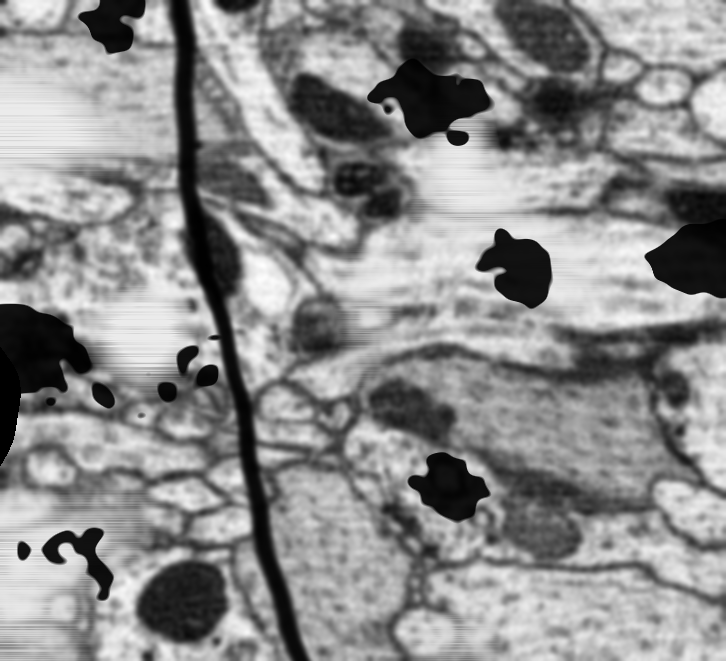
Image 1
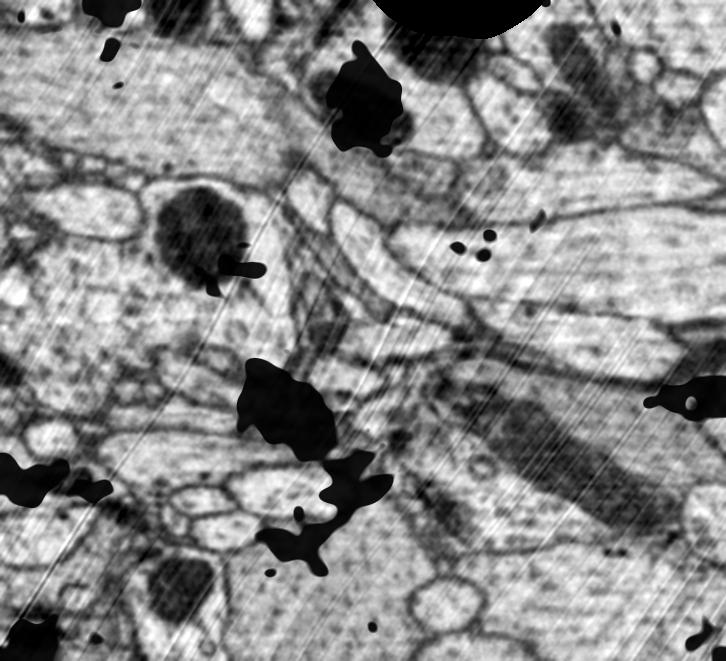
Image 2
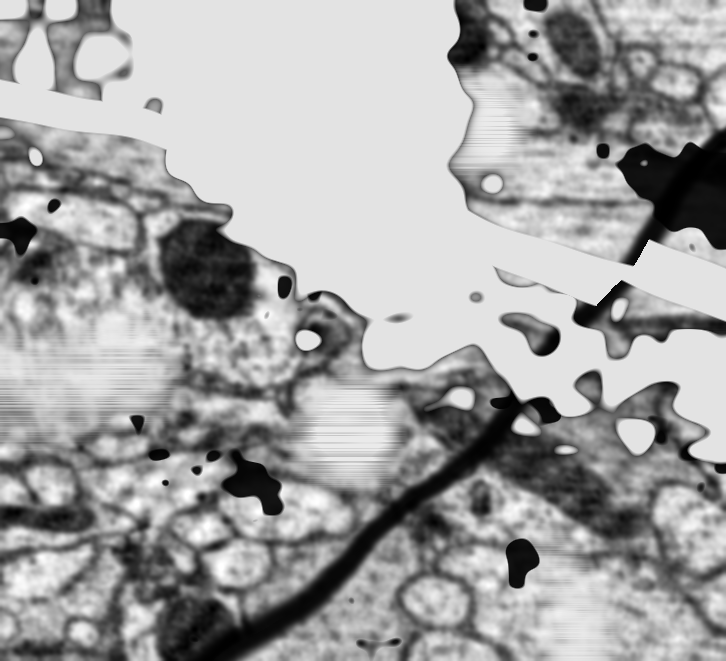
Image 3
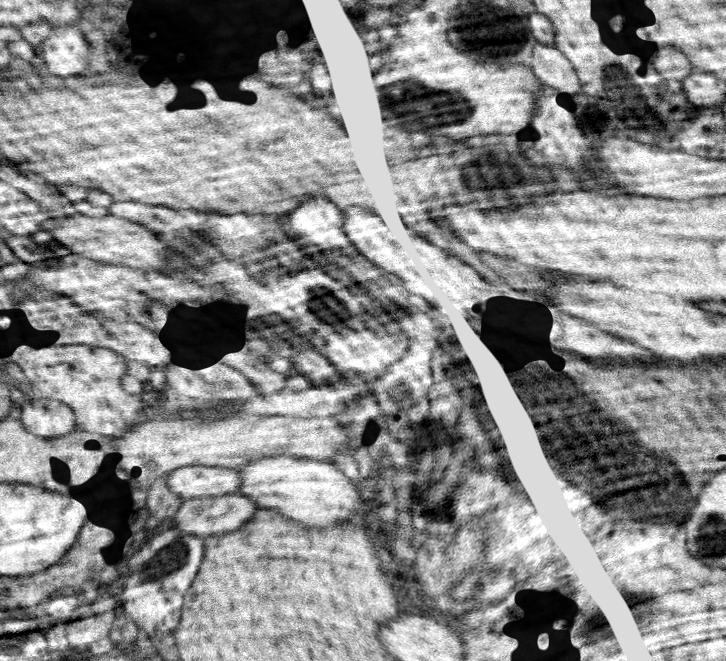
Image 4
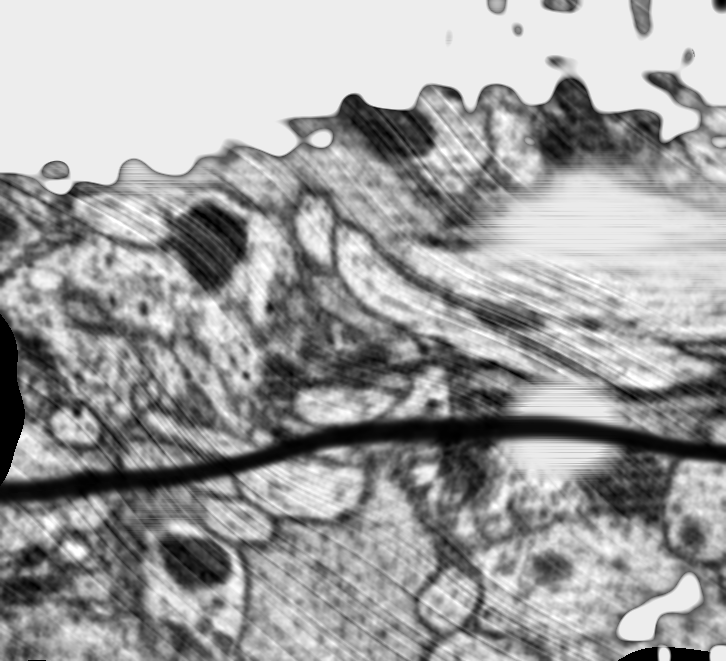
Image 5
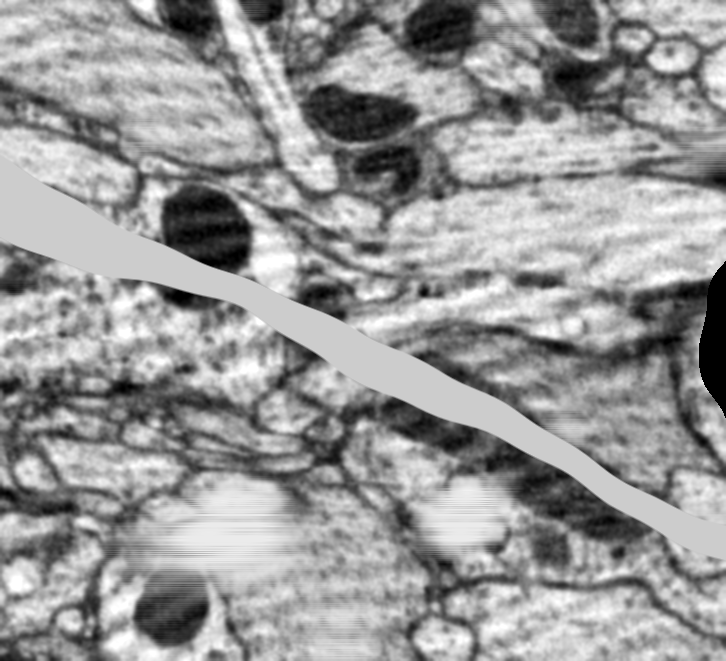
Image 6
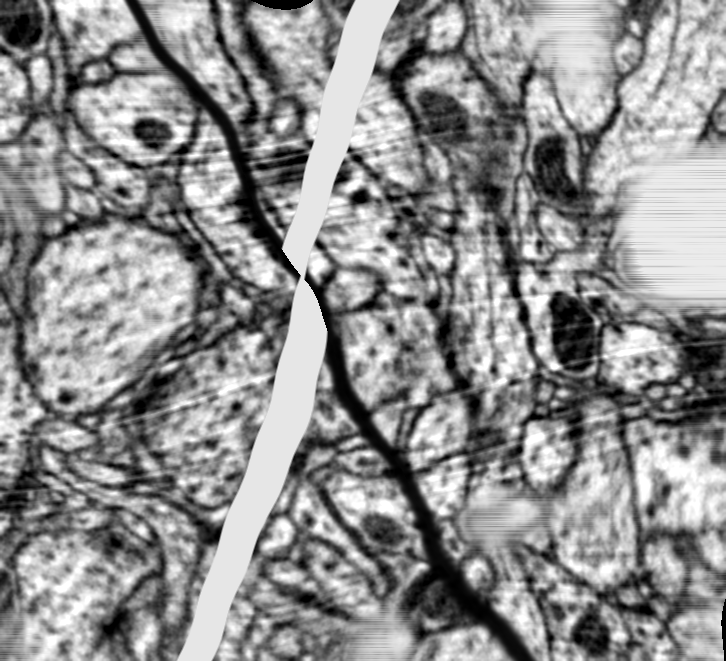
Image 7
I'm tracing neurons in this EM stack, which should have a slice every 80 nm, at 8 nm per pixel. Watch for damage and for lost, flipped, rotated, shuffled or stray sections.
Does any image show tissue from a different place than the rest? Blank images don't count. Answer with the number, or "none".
7

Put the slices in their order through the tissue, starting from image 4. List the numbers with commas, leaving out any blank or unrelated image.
4, 5, 2, 3, 6, 1

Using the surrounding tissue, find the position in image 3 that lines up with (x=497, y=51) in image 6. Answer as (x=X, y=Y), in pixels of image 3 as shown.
(x=500, y=72)

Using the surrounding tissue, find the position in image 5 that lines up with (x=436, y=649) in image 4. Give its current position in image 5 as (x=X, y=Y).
(x=464, y=597)

